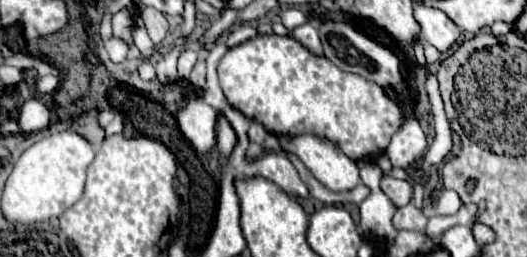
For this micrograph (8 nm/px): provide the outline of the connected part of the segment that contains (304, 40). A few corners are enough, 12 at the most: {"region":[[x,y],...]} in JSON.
{"region":[[299,26],[291,36],[311,54],[323,56],[319,34],[313,26]]}

